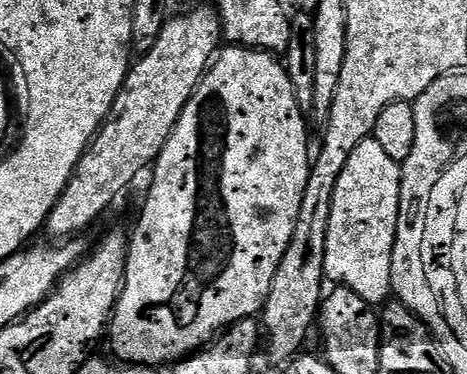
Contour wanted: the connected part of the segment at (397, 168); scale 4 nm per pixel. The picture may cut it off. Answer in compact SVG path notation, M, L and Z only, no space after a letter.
M375 138L364 140L356 149L351 158L346 162L346 166L342 170L342 174L338 178L338 186L334 190L334 198L332 199L332 209L330 210L330 226L328 227L328 237L326 238L326 262L324 263L324 275L333 285L343 286L354 290L354 294L358 294L358 298L362 298L367 304L380 306L385 303L393 295L392 290L392 255L394 254L394 242L396 241L396 231L398 230L398 222L400 221L400 177L402 175L401 165L394 162L394 158L390 158L390 154L386 154L386 150L382 150L382 146L378 146Z

